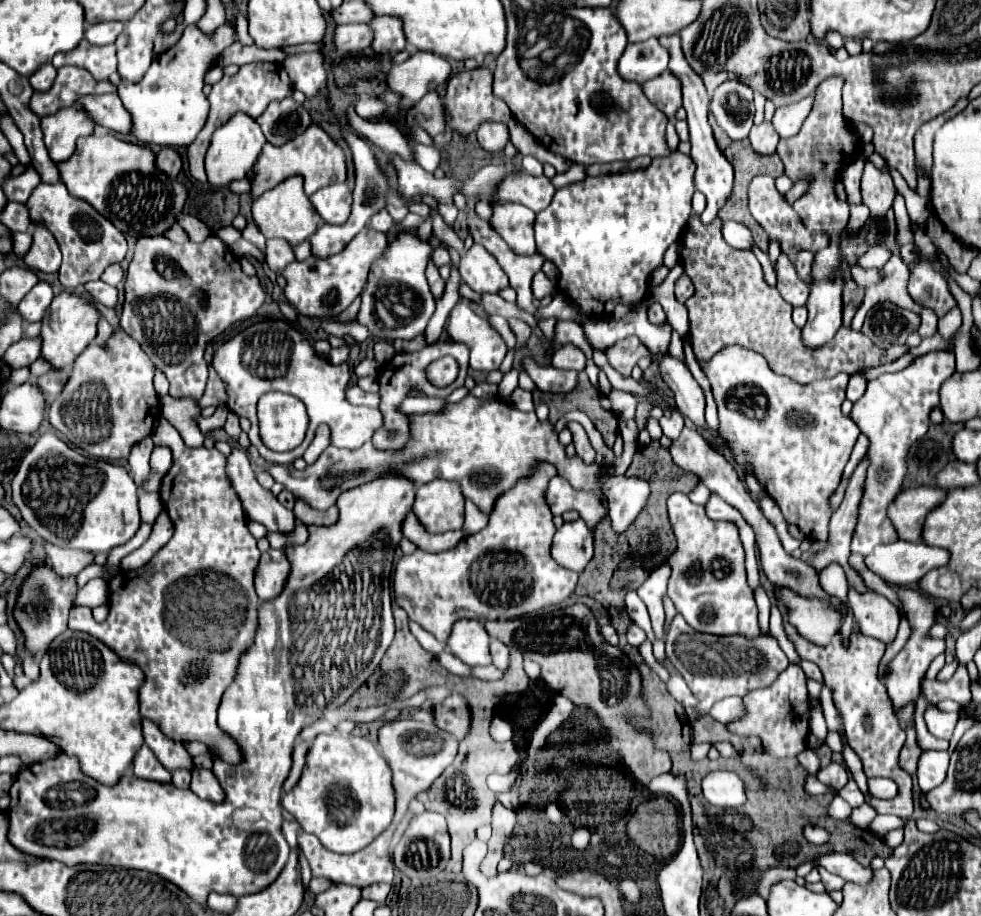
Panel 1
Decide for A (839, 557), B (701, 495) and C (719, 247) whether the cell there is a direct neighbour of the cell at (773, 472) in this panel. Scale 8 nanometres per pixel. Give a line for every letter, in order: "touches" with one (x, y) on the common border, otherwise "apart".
A: touches (828, 525)
B: apart
C: touches (770, 367)

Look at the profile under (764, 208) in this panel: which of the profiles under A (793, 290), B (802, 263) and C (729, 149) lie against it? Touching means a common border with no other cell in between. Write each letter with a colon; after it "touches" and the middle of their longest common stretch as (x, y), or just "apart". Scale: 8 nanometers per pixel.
A: touches (787, 257)
B: touches (802, 251)
C: touches (761, 174)

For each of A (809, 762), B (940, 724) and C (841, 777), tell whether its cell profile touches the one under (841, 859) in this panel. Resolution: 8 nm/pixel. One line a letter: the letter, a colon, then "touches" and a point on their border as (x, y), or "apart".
A: apart
B: apart
C: apart

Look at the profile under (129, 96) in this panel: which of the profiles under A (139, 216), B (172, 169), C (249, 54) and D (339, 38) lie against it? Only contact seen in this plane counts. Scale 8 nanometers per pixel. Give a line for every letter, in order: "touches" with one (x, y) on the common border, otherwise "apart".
A: touches (146, 145)
B: touches (166, 146)
C: touches (224, 49)
D: apart

